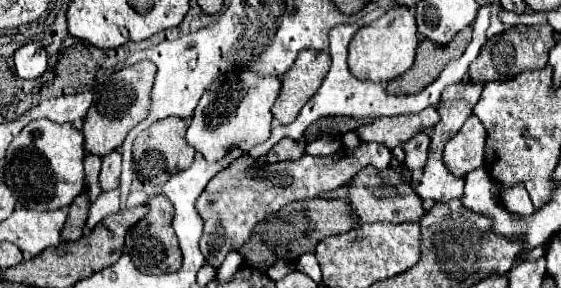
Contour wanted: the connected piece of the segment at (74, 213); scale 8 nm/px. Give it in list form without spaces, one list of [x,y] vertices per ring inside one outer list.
[[[82,192],[82,194],[70,204],[66,228],[62,230],[62,240],[64,240],[64,242],[72,242],[72,240],[78,240],[78,238],[82,236],[82,228],[84,228],[86,218],[88,218],[88,208],[90,208],[90,200],[88,200],[88,196]]]

